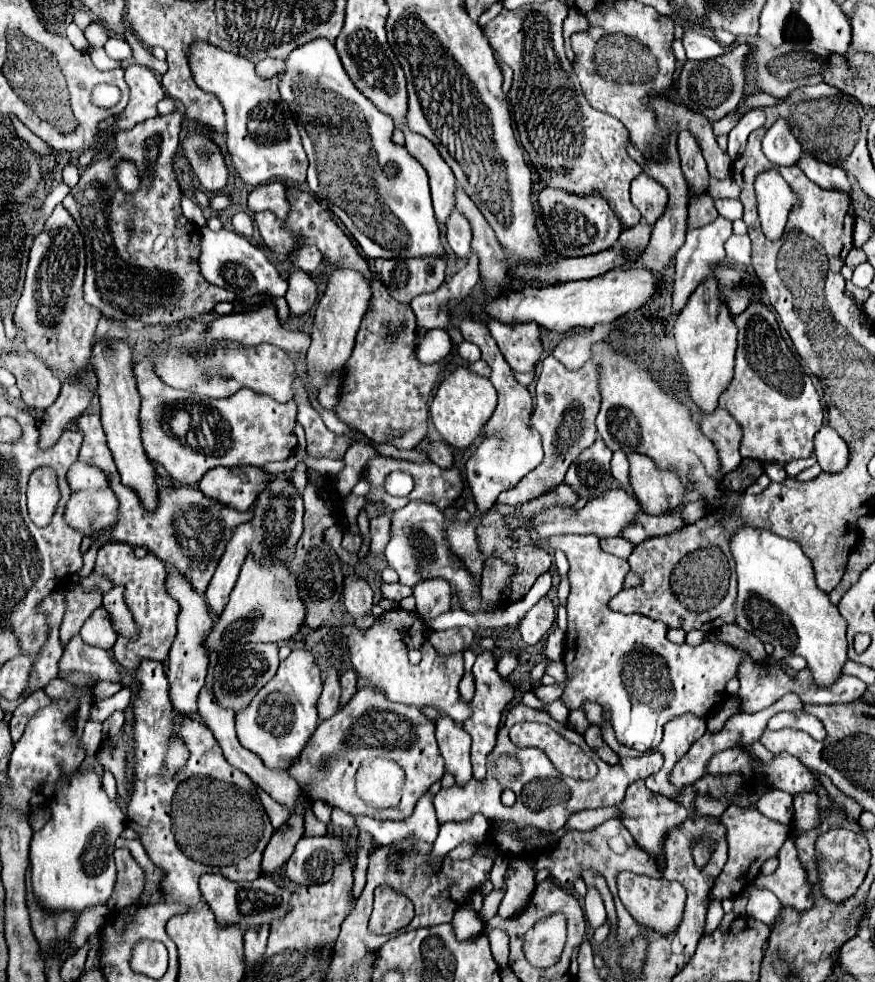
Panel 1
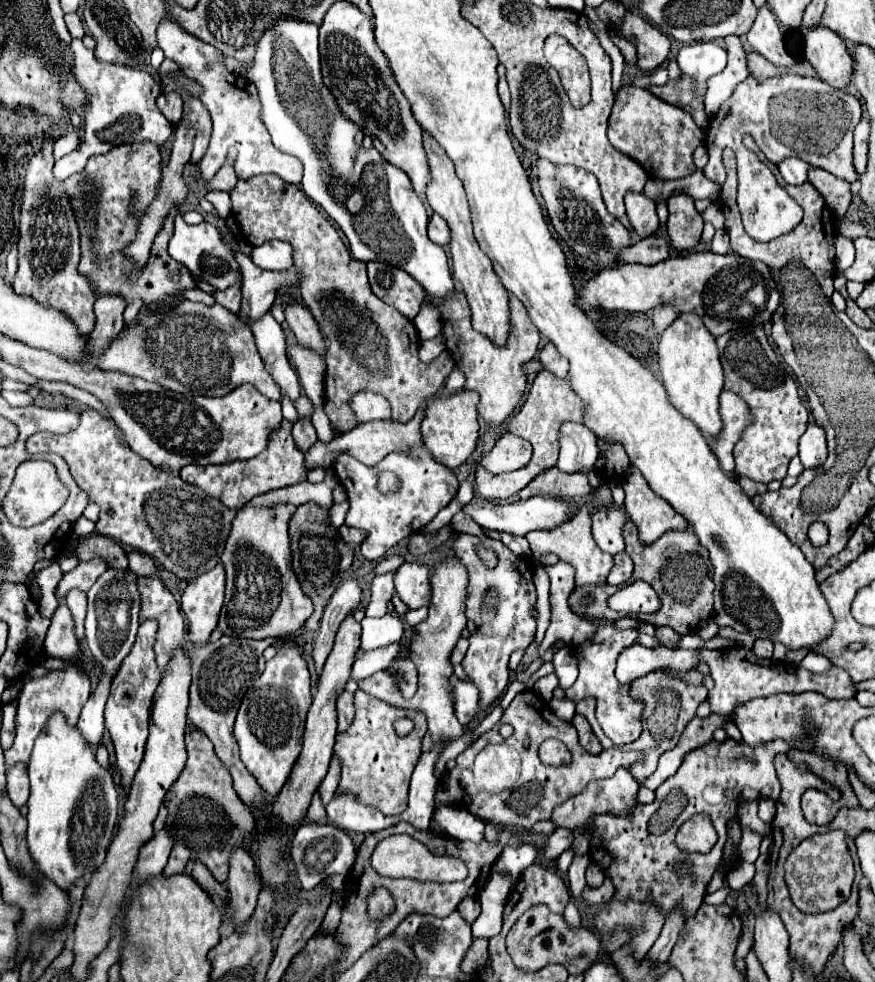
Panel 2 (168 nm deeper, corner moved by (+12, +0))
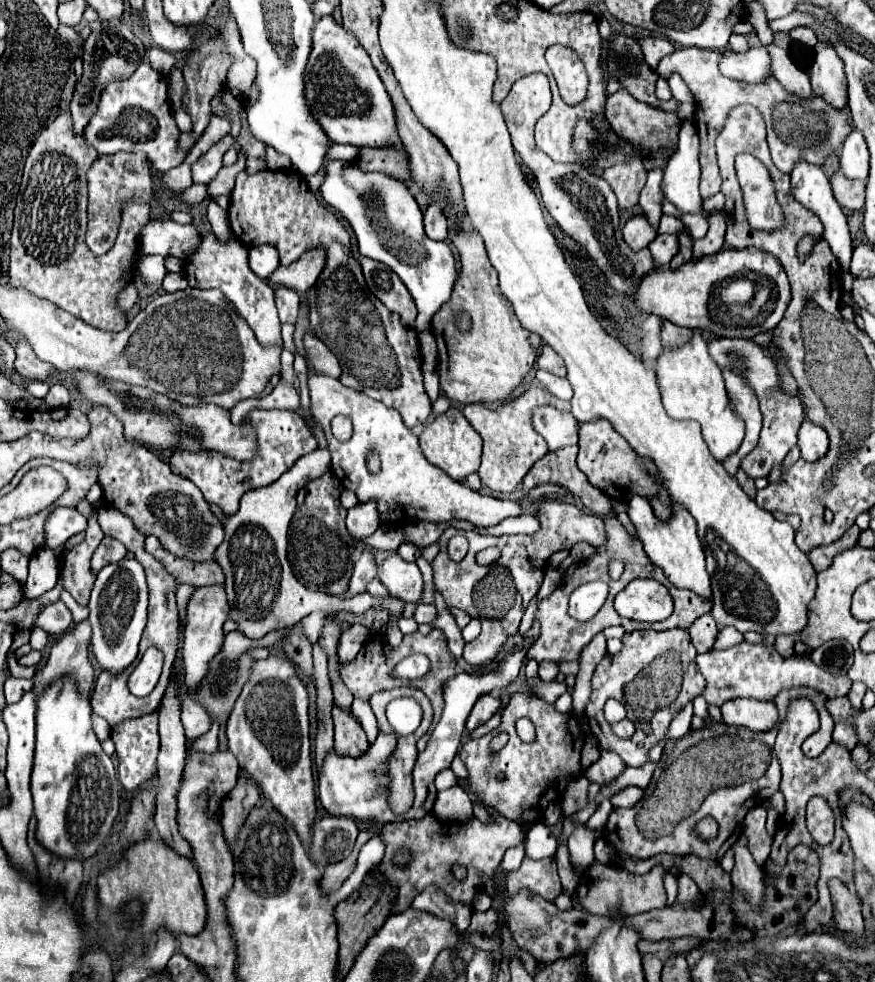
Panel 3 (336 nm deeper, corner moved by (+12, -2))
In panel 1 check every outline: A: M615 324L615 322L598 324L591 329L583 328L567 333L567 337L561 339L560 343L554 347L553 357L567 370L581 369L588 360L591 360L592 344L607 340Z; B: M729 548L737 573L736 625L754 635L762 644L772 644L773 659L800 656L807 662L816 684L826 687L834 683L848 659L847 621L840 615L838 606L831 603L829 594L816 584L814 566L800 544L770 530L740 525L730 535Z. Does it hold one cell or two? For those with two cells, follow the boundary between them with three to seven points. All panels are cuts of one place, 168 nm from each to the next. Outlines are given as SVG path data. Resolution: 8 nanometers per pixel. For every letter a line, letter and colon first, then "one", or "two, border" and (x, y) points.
A: one
B: one

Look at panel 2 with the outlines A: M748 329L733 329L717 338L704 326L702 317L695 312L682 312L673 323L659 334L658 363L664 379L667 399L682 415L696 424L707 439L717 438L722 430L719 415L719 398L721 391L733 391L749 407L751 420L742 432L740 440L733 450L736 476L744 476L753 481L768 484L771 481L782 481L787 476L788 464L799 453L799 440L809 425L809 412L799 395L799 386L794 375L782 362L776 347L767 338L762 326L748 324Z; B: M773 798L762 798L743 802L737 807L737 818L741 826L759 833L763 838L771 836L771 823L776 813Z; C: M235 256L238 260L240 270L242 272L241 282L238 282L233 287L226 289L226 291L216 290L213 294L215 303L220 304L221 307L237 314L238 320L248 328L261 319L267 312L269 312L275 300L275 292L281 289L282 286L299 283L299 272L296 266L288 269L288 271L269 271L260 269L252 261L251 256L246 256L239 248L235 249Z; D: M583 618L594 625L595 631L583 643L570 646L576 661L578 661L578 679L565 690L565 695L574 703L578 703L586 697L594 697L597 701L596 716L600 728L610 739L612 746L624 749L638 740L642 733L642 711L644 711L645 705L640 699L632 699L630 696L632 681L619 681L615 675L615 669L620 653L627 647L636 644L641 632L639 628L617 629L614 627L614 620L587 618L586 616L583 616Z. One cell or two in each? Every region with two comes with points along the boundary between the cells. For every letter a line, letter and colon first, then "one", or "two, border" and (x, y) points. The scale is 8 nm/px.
A: two, border (716, 338), (715, 342), (723, 375), (723, 389)
B: two, border (757, 800), (756, 814), (770, 824)
C: two, border (241, 282), (240, 303), (237, 313)
D: one

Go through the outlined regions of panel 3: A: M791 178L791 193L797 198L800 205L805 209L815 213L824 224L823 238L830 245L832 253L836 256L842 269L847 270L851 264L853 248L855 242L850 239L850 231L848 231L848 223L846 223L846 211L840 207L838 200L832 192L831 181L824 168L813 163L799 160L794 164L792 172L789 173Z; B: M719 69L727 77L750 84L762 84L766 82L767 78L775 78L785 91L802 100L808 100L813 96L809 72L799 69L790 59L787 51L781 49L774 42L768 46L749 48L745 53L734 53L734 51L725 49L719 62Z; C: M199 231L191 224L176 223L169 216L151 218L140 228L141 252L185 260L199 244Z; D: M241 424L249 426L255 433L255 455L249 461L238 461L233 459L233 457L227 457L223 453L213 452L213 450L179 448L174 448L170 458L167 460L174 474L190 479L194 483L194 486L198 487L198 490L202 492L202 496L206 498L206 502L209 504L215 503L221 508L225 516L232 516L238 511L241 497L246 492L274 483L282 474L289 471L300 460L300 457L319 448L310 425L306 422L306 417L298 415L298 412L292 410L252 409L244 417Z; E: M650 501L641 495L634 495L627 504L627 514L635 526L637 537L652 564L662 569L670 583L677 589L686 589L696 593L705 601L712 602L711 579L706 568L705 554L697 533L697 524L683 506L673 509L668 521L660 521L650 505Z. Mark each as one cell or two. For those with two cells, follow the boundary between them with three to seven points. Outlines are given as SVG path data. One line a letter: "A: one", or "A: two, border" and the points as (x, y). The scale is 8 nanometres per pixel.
A: one
B: two, border (767, 46), (770, 62), (773, 77)
C: one
D: one
E: one

